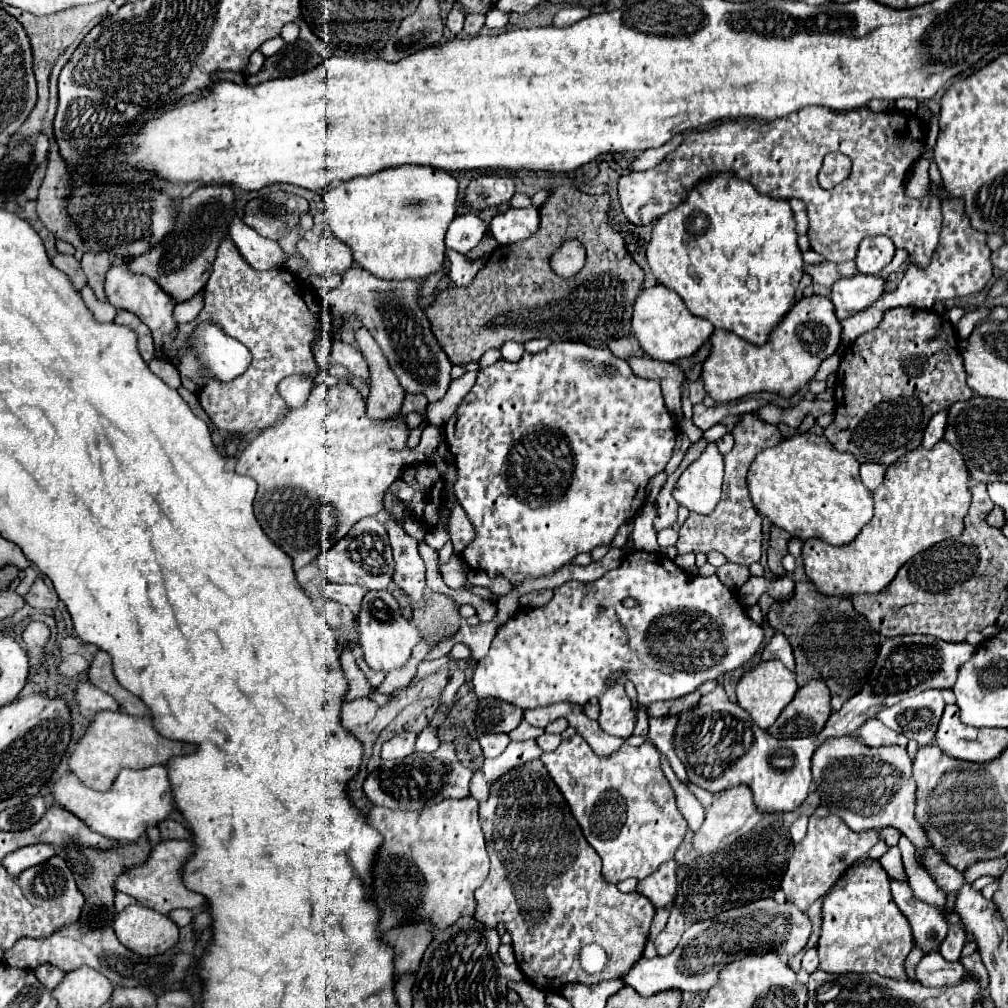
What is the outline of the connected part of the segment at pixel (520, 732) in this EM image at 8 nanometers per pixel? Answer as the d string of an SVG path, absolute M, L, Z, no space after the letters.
M522 720L520 726L518 726L516 730L512 730L508 736L510 736L512 742L526 742L526 740L538 738L542 732L544 732L544 728L534 728L534 726L530 726L526 720Z

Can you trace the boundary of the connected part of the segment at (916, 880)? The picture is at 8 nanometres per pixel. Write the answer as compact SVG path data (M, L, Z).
M901 834L898 847L901 850L904 869L909 878L914 896L929 904L938 904L940 908L944 908L944 904L946 904L944 892L942 890L938 891L938 887L934 884L934 881L917 864L915 848L904 834Z

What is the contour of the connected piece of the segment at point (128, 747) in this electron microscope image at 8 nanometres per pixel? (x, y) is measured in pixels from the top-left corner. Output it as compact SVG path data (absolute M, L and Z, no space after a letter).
M122 710L118 712L102 712L96 714L94 722L88 726L86 734L82 736L82 740L76 744L74 752L70 754L70 770L90 788L94 790L108 790L112 788L114 780L118 778L118 772L124 768L148 768L154 764L166 764L170 758L180 756L180 754L192 754L196 752L198 746L196 744L186 744L186 742L178 742L178 740L170 740L170 738L162 738L150 716L130 716Z

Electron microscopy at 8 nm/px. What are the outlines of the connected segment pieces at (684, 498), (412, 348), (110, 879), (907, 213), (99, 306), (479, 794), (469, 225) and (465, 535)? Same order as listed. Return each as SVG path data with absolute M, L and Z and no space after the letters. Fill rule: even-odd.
M708 444L706 450L696 458L678 478L672 496L676 502L690 512L710 514L720 502L724 464L716 444Z
M350 268L348 274L344 276L342 284L332 292L322 292L322 296L326 298L326 304L334 312L344 312L348 316L356 316L358 320L362 320L362 324L370 330L372 338L382 348L400 386L408 394L424 394L428 398L428 402L436 402L448 392L448 386L452 382L452 378L450 378L452 364L450 364L448 356L444 354L444 350L438 346L438 342L430 330L430 324L426 322L426 316L424 316L422 308L418 306L418 300L416 300L418 286L420 286L420 282L386 282L380 278L374 278L372 274L366 274L366 270L362 270L362 268Z
M142 836L130 844L120 844L114 850L106 850L106 852L90 850L86 846L74 846L74 844L66 844L66 846L56 848L56 854L68 862L68 866L78 882L78 888L86 898L84 910L80 916L82 926L104 928L106 924L110 924L114 920L114 916L116 916L116 912L114 912L114 896L116 896L114 882L116 882L116 878L134 866L142 866L148 860L150 850L152 850L152 846L146 836Z
M806 106L800 112L794 112L786 118L772 122L752 122L752 120L726 120L708 130L692 130L684 136L684 142L670 152L656 168L644 172L624 174L618 182L618 198L622 214L634 226L646 226L666 212L682 204L688 192L718 172L730 172L736 178L748 180L760 194L772 198L798 198L806 204L808 210L808 240L810 248L824 256L828 262L846 262L854 260L858 242L866 236L888 236L896 248L908 252L908 260L926 270L930 266L932 254L938 246L940 226L942 226L942 208L940 198L930 190L922 198L910 198L906 194L906 178L914 164L924 154L924 124L912 114L906 112L872 112L868 108L848 110L834 114L824 106ZM828 152L842 152L852 160L852 172L846 180L836 184L830 190L824 190L818 184L818 170L822 168L822 158Z
M84 286L84 288L80 290L80 296L82 296L84 304L88 306L88 310L94 314L94 318L96 318L98 322L114 322L118 310L116 310L114 306L110 306L108 302L98 300L88 286Z
M476 772L474 778L472 778L472 782L470 782L470 796L474 796L478 802L484 802L484 798L488 796L488 792L490 792L490 788L484 782L484 776L480 772Z
M470 212L460 214L454 218L454 222L446 232L446 246L460 254L466 254L468 250L480 244L484 234L486 234L486 226L476 214L470 214Z
M460 504L452 506L450 520L448 520L448 534L454 544L456 554L460 554L466 548L466 544L470 544L474 538L474 530L470 526L470 520L466 518L466 512L460 508Z

